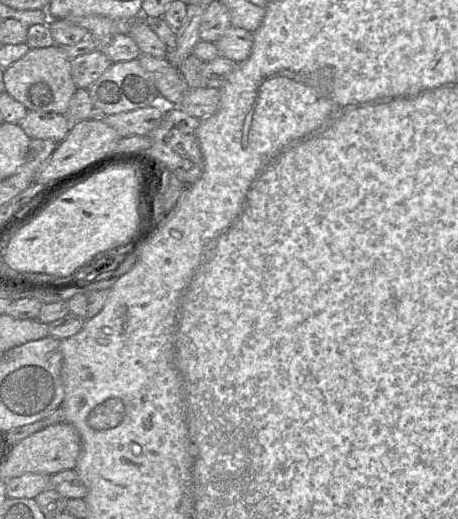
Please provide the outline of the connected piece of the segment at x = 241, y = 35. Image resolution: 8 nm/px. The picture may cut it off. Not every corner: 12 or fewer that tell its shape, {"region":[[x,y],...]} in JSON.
{"region":[[231,26],[214,43],[220,57],[250,56],[253,32]]}

